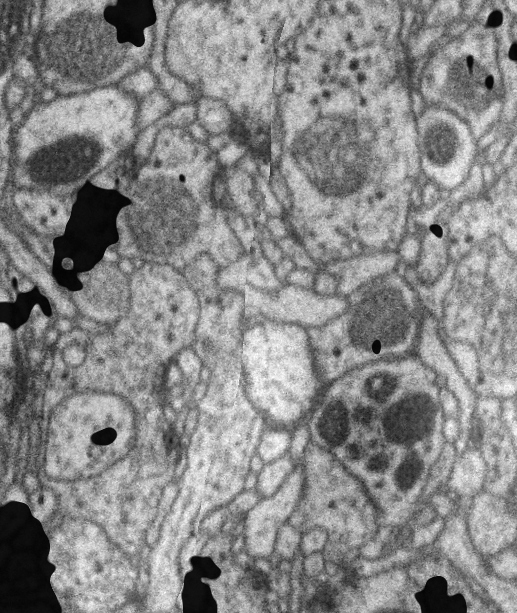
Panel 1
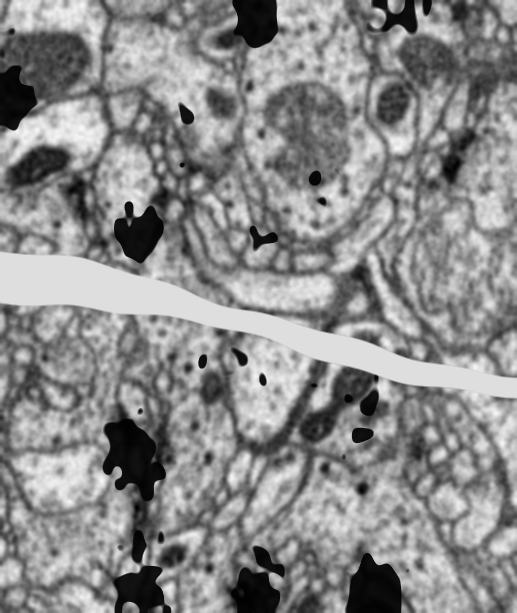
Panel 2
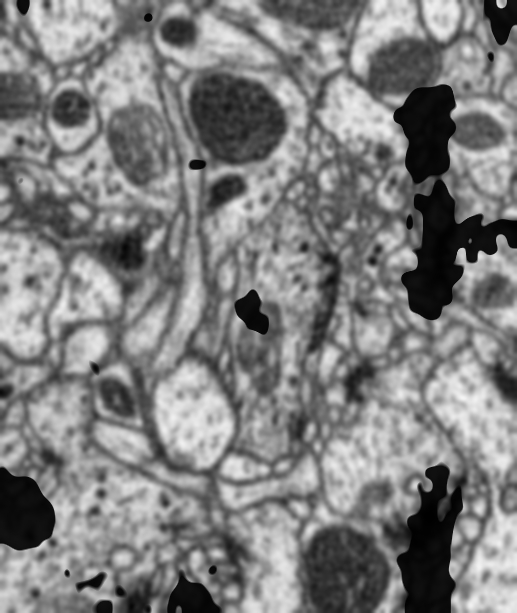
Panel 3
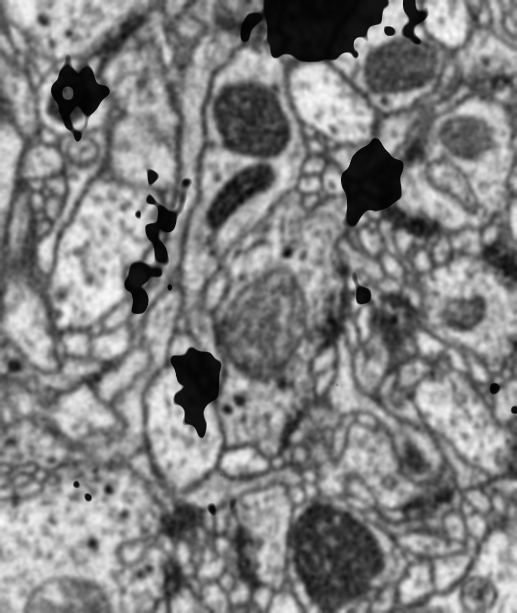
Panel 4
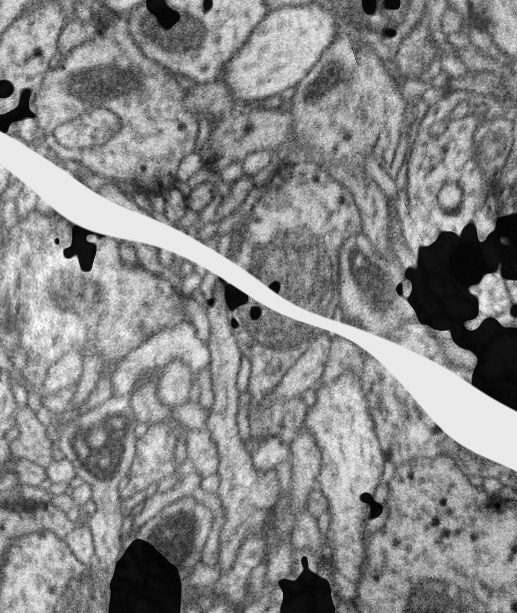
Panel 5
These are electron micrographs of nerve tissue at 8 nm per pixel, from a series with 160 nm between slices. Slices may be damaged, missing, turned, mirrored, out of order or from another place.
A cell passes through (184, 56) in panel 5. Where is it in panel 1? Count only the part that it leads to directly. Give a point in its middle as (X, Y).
(96, 25)

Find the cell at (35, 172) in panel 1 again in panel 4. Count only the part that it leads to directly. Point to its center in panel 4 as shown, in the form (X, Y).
(327, 103)

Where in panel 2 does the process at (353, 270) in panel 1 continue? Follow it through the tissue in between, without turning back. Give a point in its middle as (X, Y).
(345, 253)

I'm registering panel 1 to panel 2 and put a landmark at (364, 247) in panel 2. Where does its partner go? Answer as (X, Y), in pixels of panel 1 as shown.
(405, 270)

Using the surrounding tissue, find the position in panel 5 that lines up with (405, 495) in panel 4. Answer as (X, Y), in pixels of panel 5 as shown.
(118, 485)

